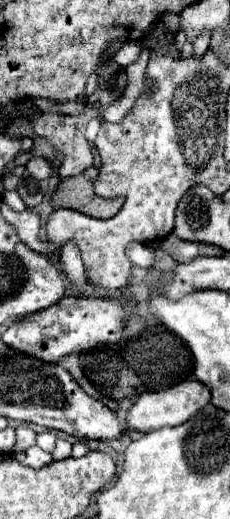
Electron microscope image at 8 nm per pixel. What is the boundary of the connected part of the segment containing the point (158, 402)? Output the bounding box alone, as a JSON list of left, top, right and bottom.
[125,376,211,434]

